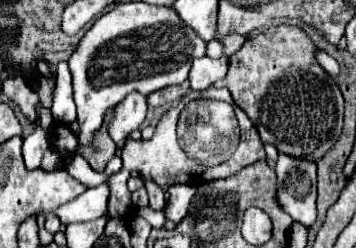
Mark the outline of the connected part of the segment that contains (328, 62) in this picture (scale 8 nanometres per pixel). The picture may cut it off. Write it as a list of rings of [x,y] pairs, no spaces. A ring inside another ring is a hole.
[[[318,52],[318,62],[320,62],[320,66],[322,66],[332,78],[338,78],[338,74],[340,74],[340,64],[338,64],[330,54]]]

